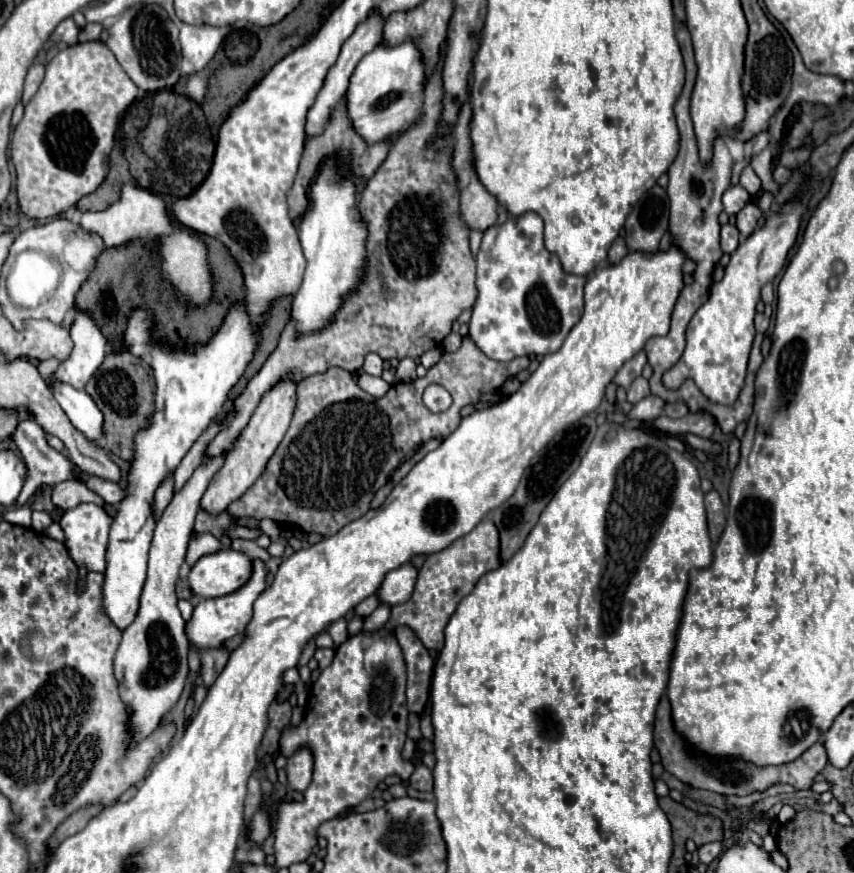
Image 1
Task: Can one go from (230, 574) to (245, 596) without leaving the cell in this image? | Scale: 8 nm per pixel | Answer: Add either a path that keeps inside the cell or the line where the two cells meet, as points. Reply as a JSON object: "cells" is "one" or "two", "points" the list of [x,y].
{"cells":"two","points":[[198,599],[223,597],[224,595],[230,595],[230,593],[238,591],[240,587],[246,585],[246,583],[250,580],[253,561]]}

